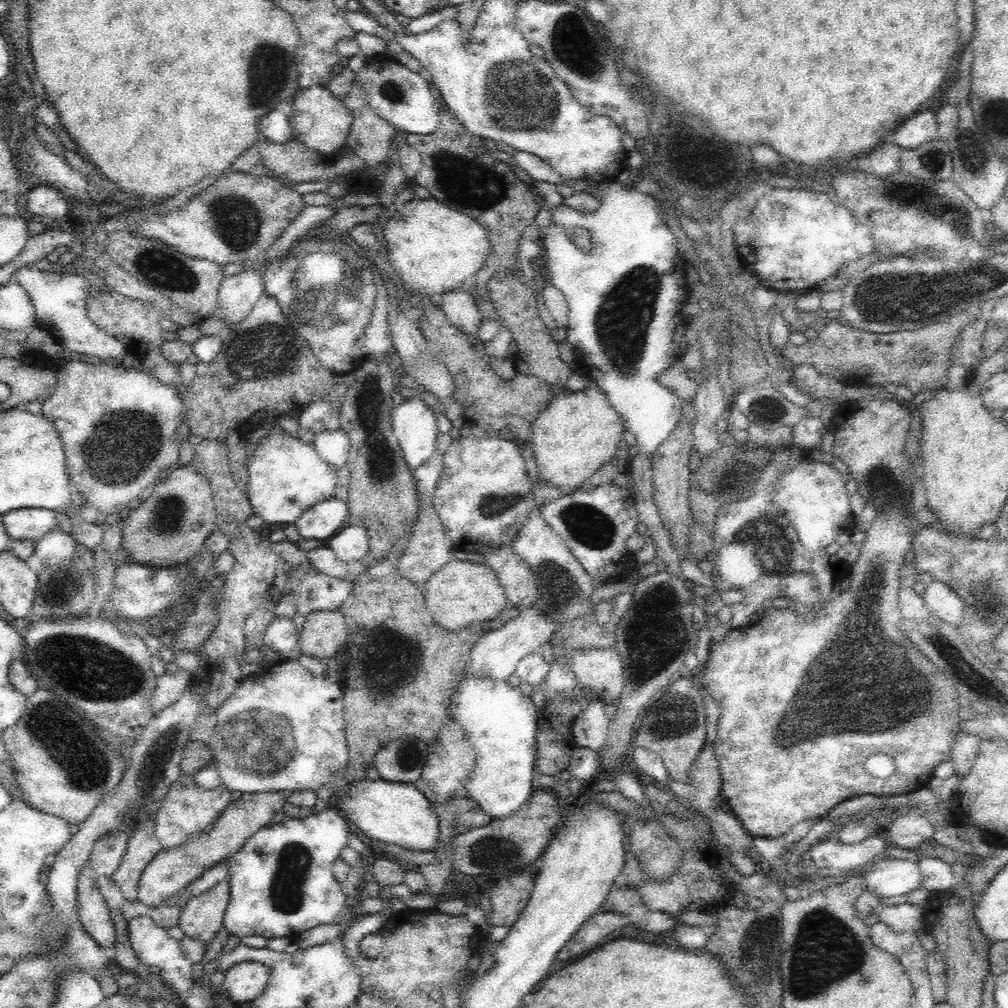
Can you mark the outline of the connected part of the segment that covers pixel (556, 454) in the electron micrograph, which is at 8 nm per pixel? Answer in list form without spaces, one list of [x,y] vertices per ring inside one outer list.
[[[597,386],[556,395],[549,406],[531,423],[530,450],[542,484],[574,492],[608,461],[613,461],[624,424],[618,412]]]

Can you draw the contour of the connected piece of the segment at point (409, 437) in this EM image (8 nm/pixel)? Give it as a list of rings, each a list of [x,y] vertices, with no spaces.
[[[406,395],[406,402],[394,408],[394,416],[392,416],[394,434],[397,436],[404,460],[416,472],[418,472],[418,466],[426,462],[436,448],[436,435],[439,432],[436,423],[435,412],[423,400],[410,399]]]

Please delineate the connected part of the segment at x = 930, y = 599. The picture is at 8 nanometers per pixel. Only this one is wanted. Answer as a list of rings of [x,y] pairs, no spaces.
[[[933,580],[922,594],[924,605],[937,619],[957,626],[962,620],[964,601],[946,583]]]

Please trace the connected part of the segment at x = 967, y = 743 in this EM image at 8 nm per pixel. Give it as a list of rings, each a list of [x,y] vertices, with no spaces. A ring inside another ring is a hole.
[[[962,730],[955,736],[950,761],[958,779],[962,780],[973,768],[981,743],[982,739],[980,737]]]

